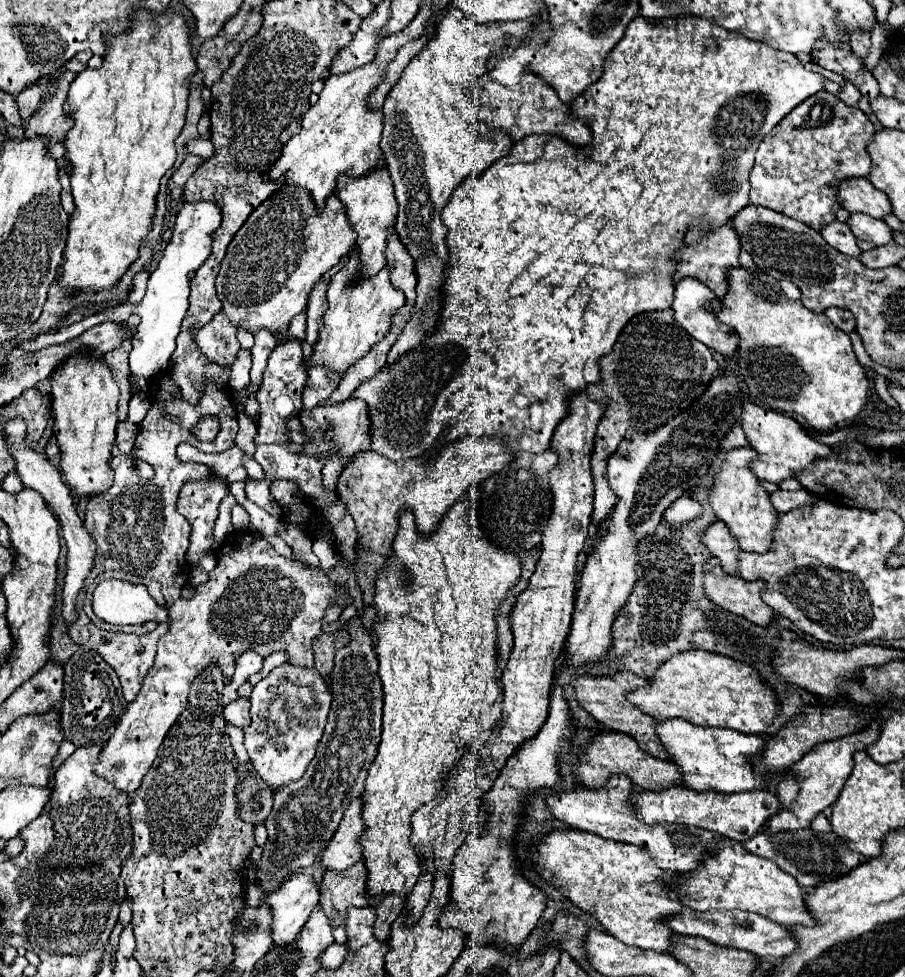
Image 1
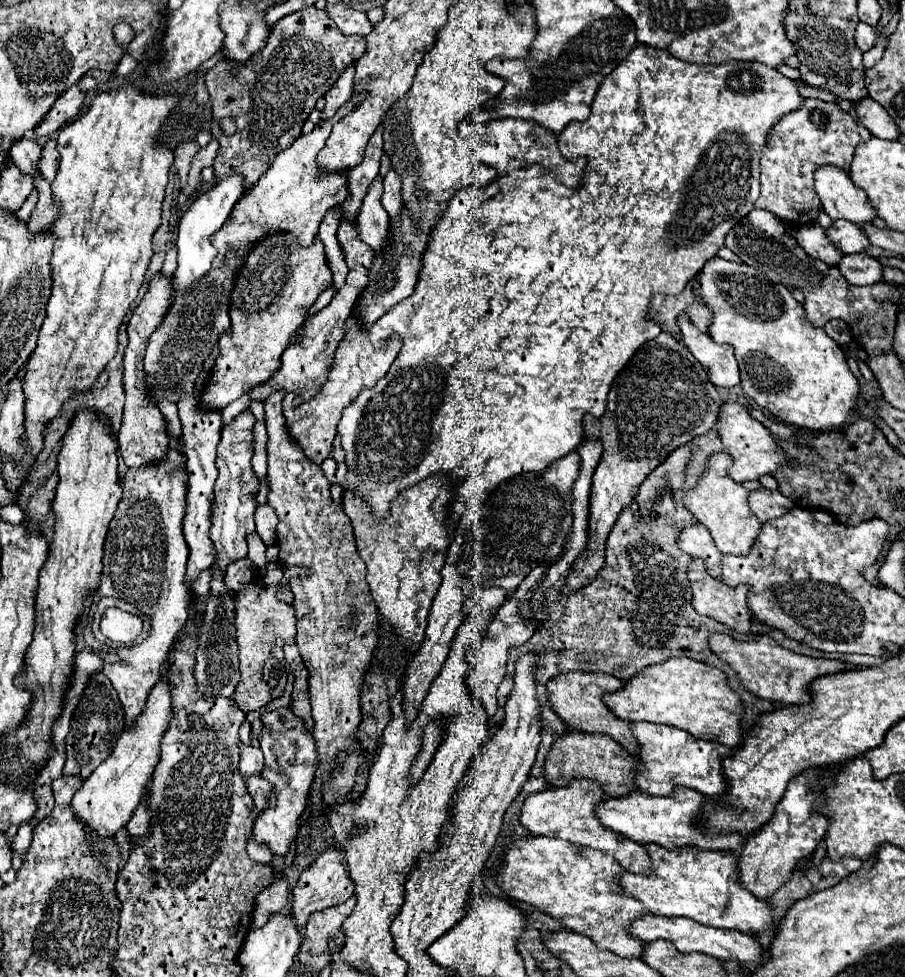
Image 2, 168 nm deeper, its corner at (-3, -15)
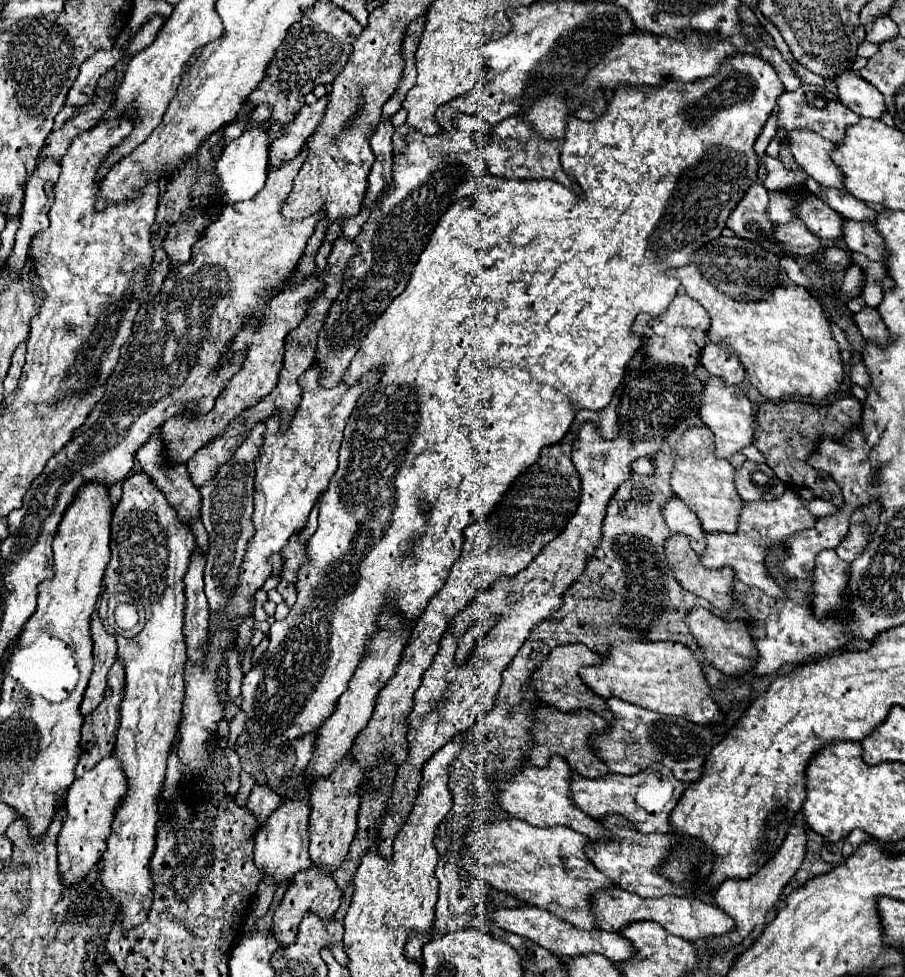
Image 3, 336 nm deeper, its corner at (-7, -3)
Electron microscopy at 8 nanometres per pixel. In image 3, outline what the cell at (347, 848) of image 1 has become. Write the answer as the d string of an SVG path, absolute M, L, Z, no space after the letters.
M310 867L306 871L300 871L294 881L292 881L292 887L286 889L286 895L284 899L280 901L278 909L274 911L274 923L272 923L272 933L276 935L276 941L282 945L282 947L288 947L296 941L296 935L298 935L298 925L300 921L304 919L304 915L308 911L316 913L322 921L330 921L336 913L336 909L340 907L340 899L342 899L342 893L340 889L336 887L336 881L332 879L332 875L324 875L320 873L316 867Z

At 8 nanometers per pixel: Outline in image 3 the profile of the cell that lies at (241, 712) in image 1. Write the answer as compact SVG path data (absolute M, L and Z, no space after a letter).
M254 785L248 799L248 809L252 811L252 815L256 815L256 819L260 819L258 829L264 827L264 819L268 819L268 815L272 815L272 811L280 807L280 803L282 803L282 797L272 787Z

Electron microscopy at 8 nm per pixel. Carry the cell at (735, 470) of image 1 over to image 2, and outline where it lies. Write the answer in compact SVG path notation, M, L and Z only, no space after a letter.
M718 453L710 459L704 477L698 481L698 485L688 491L684 505L692 511L698 523L702 523L720 553L724 555L748 555L748 549L752 549L752 543L756 541L756 535L760 535L760 519L752 515L752 509L748 507L748 489L732 479L728 479L728 467L732 465L732 457L728 453Z

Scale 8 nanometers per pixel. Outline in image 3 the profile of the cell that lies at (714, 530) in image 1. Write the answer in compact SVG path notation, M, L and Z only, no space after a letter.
M670 497L662 505L662 515L664 515L664 521L672 533L684 533L690 541L690 547L696 553L704 551L704 535L706 533L700 527L700 521L696 519L696 515L680 499Z

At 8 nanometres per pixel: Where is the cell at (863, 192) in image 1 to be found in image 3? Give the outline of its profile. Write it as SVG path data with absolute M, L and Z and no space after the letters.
M796 129L792 131L790 145L792 153L798 161L798 165L820 185L826 187L838 187L844 189L844 177L838 171L838 167L830 159L832 147L836 147L832 141L816 135L814 131L808 129Z

